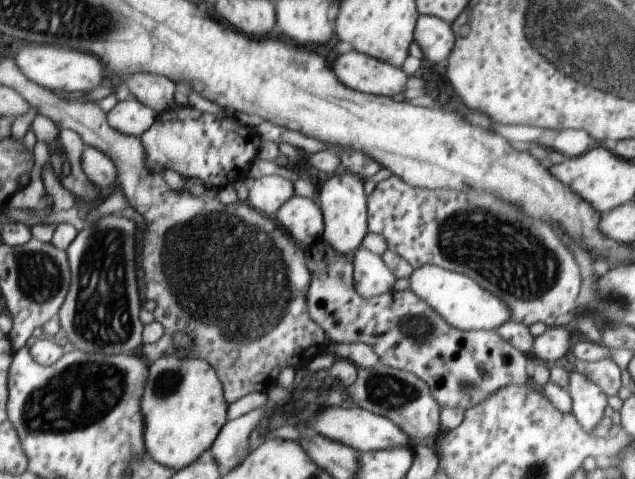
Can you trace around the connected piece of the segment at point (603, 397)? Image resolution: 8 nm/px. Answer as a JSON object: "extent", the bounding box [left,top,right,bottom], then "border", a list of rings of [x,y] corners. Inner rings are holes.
{"extent":[570,370,608,435],"border":[[[576,370],[570,374],[570,396],[574,414],[588,434],[593,435],[596,426],[604,418],[608,396],[595,381],[590,381]]]}

